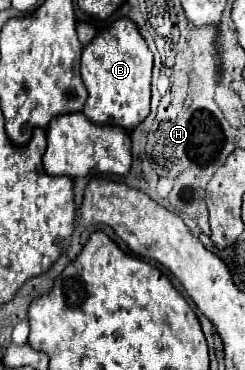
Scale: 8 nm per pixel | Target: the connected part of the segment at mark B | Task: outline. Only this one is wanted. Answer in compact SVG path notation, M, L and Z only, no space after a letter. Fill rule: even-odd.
M129 18L113 22L83 48L81 78L89 92L83 114L95 124L115 124L125 130L133 130L149 114L151 70L153 54L137 26Z

